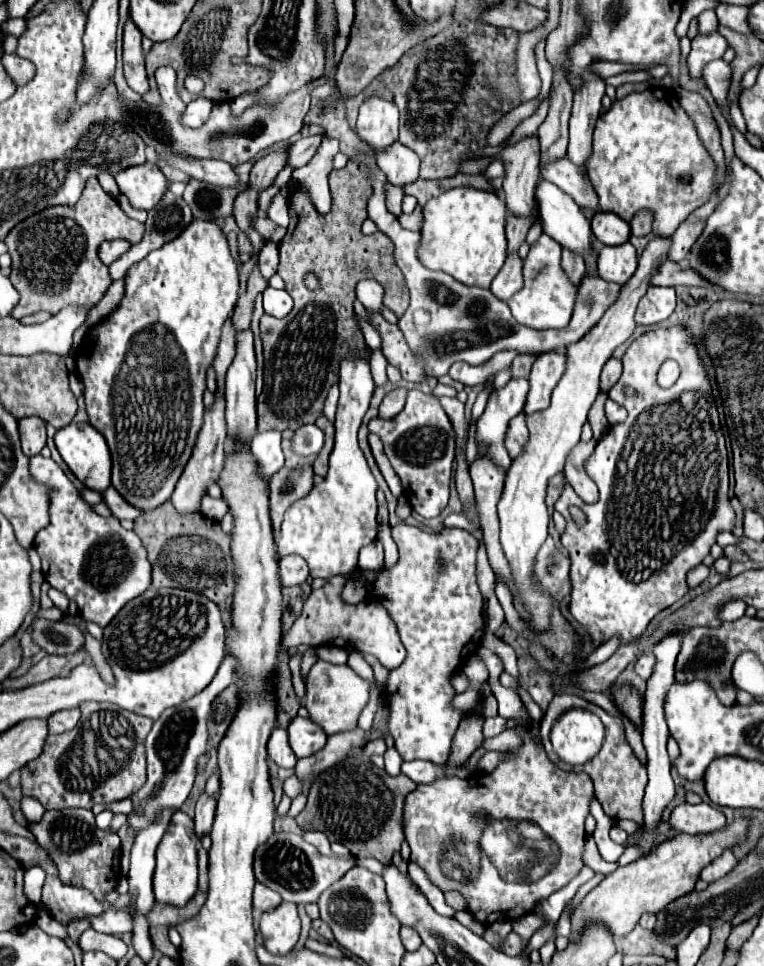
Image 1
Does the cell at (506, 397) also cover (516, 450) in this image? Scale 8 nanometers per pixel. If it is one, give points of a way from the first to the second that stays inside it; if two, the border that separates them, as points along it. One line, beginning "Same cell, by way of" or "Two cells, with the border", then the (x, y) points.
Two cells, with the border (512, 459), (505, 446), (509, 424), (514, 417), (524, 413)

